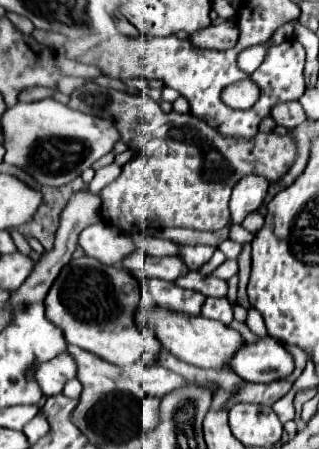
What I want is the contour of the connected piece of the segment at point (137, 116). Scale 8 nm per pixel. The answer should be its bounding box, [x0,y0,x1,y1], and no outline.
[69,82,295,232]

